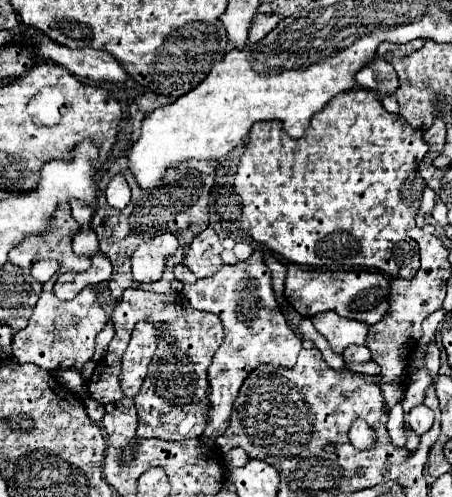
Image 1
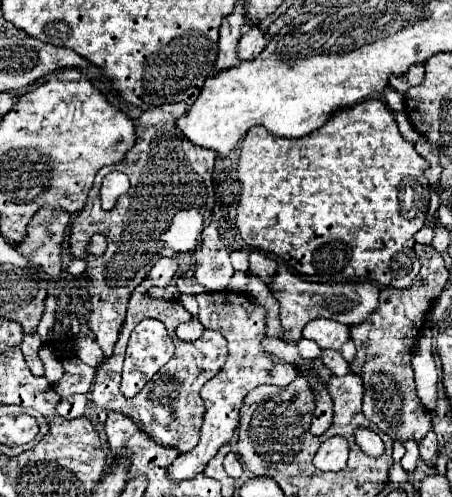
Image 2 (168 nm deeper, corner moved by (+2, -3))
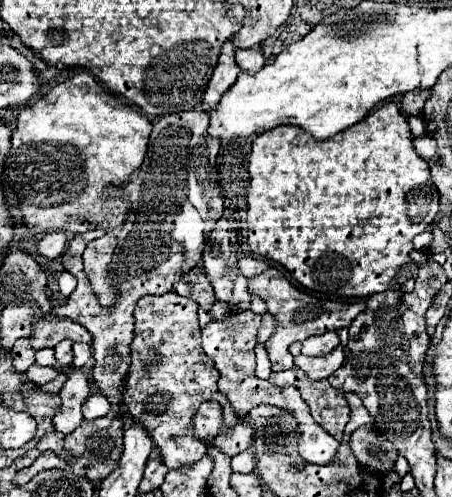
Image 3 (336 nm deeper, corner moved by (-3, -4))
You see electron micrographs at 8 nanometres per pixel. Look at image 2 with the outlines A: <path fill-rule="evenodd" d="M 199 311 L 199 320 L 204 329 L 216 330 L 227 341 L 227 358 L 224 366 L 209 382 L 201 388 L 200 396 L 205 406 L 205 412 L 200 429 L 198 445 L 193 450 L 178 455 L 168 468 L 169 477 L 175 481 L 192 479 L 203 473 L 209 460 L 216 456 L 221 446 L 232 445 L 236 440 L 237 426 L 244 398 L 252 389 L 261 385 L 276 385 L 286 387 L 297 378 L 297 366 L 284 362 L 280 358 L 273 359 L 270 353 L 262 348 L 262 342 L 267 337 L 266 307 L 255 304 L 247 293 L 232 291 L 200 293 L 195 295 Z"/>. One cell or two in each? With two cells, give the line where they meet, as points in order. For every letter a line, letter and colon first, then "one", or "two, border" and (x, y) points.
A: one

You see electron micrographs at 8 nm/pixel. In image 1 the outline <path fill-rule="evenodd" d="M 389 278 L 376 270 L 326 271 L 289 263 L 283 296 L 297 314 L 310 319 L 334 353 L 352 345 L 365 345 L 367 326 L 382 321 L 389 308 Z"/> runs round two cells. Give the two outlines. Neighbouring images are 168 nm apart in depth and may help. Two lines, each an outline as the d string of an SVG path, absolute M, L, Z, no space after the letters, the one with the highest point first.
M289 263L284 283L283 296L288 305L293 308L297 314L310 319L318 313L333 312L345 319L353 319L358 322L364 322L367 326L374 325L382 321L389 308L390 281L389 278L376 270L354 270L354 271L326 271L319 269L310 269L308 267L299 267L297 264Z
M333 312L318 313L310 321L338 355L349 346L366 344L367 324L364 322L345 319Z

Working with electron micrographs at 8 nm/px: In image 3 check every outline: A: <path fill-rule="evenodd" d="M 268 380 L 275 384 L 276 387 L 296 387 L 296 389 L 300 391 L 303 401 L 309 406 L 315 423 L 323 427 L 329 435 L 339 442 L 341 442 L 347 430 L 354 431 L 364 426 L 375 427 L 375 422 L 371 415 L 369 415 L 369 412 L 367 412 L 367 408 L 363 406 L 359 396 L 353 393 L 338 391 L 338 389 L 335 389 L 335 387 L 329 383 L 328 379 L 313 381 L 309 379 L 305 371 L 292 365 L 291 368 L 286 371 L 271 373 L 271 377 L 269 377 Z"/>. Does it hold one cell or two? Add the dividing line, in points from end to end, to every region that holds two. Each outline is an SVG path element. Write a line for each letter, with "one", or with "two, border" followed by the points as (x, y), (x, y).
A: two, border (346, 393), (344, 397), (348, 402), (350, 411), (349, 420), (345, 426), (347, 429)

